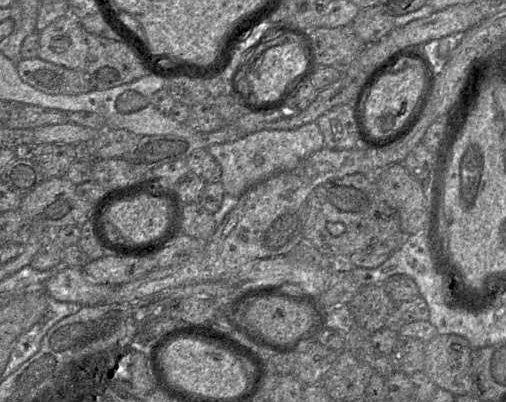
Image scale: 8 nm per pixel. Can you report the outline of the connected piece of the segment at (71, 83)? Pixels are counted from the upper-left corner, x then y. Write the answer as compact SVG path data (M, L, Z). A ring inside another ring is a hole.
M39 57L20 58L16 68L26 83L44 93L75 95L92 90L92 82L85 70L69 69Z

